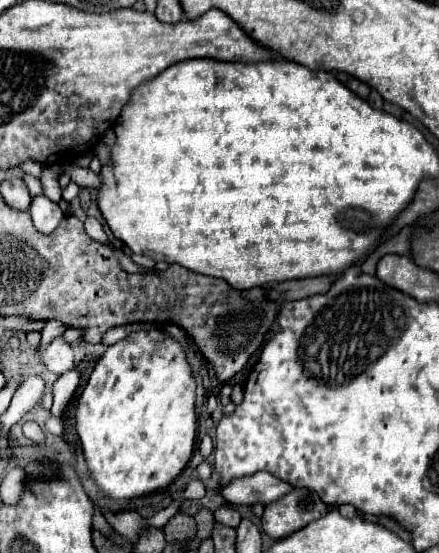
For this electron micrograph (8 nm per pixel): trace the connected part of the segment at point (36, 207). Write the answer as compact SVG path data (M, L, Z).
M37 196L33 198L31 202L31 208L29 208L29 214L33 218L33 224L35 228L41 232L41 234L51 234L59 222L61 222L61 208L59 204L51 202L47 196Z

